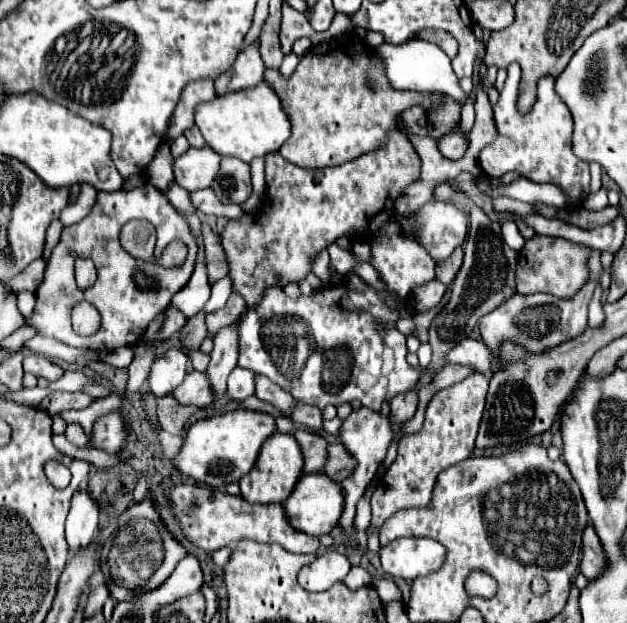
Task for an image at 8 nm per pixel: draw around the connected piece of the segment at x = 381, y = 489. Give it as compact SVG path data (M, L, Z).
M473 373L473 375L465 377L463 381L459 381L459 383L451 385L451 387L445 387L445 389L441 389L441 391L437 391L437 393L433 395L433 399L431 399L431 401L429 401L429 405L427 405L427 411L425 411L425 423L423 423L421 431L417 431L417 433L409 433L409 435L403 435L403 437L399 439L399 447L397 447L397 459L395 459L395 463L393 463L393 465L391 465L391 467L385 471L385 475L383 475L381 483L377 485L377 489L375 489L372 494L370 500L372 511L372 520L370 524L371 529L380 529L383 523L385 523L385 521L399 509L427 507L429 503L431 503L431 491L433 491L433 485L435 485L435 477L437 477L437 475L439 475L443 469L447 469L447 467L451 467L451 465L455 465L455 463L459 463L459 461L463 461L463 459L469 459L469 457L471 457L471 453L473 453L473 449L475 449L475 435L477 435L477 427L479 427L481 413L483 413L483 407L485 407L485 395L487 395L487 377L485 377L485 375L479 375L479 373Z

